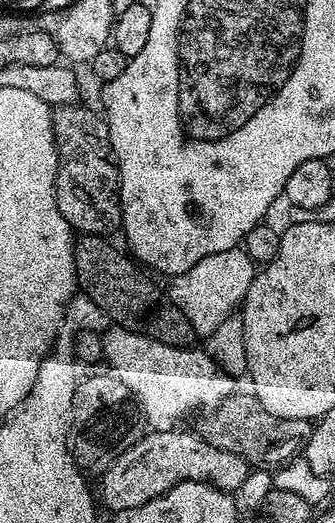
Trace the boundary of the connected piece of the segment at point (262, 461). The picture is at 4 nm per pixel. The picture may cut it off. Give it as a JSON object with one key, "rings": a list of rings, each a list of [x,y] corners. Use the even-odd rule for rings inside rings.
{"rings":[[[235,392],[230,398],[211,409],[202,422],[200,433],[207,442],[216,448],[236,452],[245,458],[251,467],[282,466],[305,451],[308,440],[312,436],[315,423],[309,418],[281,418],[272,416],[264,404],[254,397],[253,393]]]}

